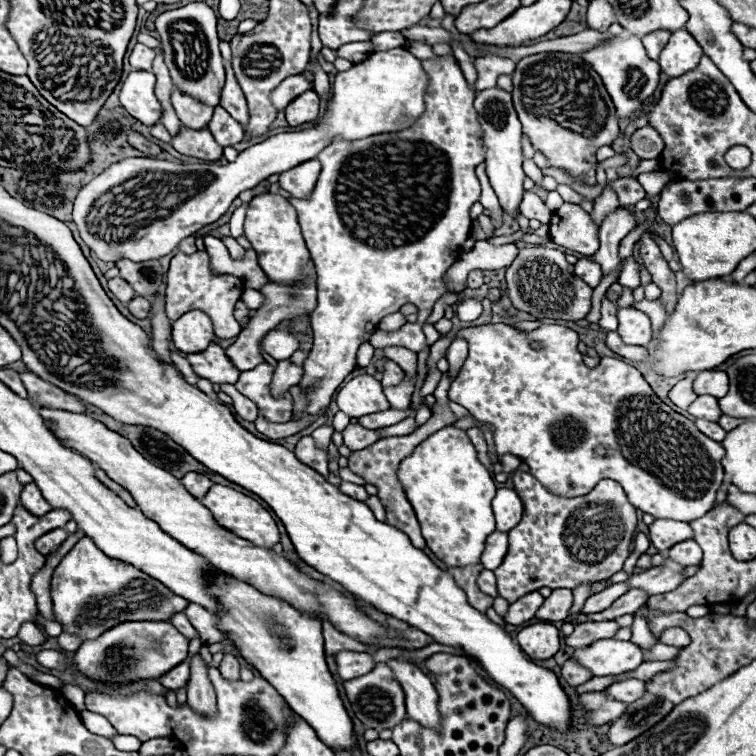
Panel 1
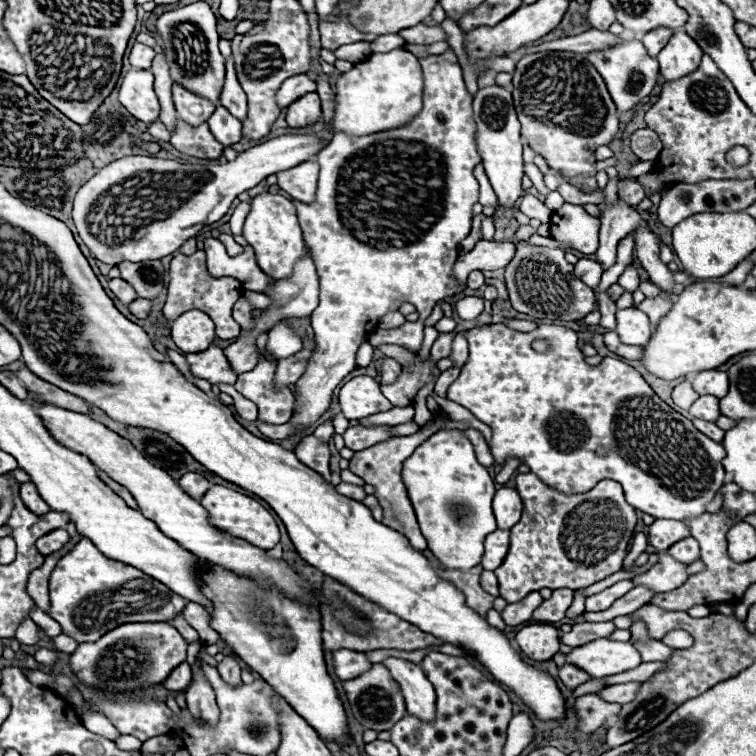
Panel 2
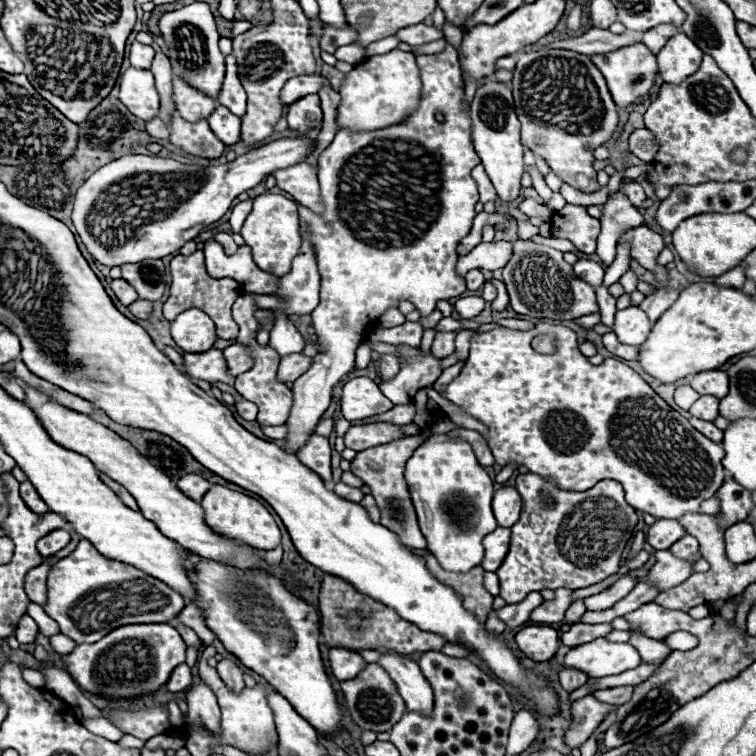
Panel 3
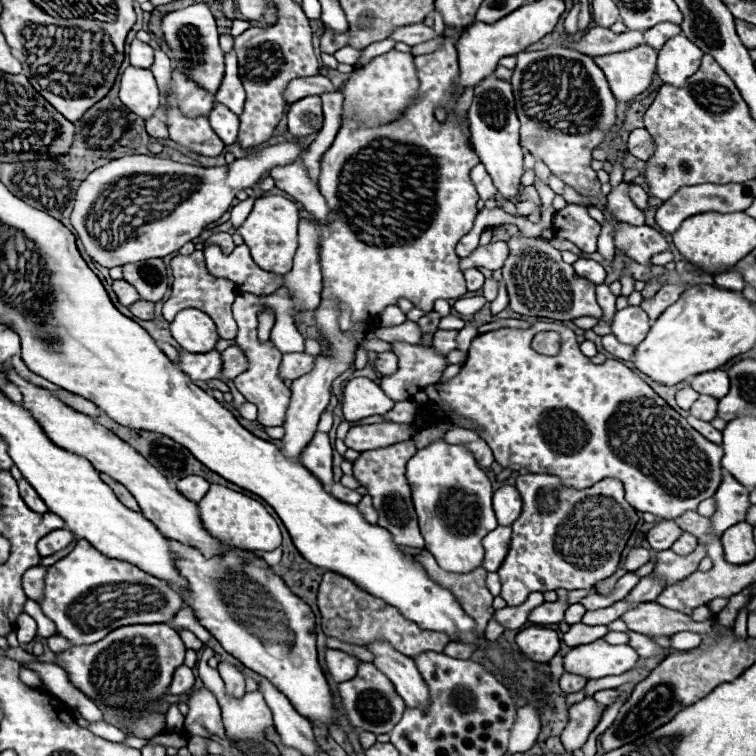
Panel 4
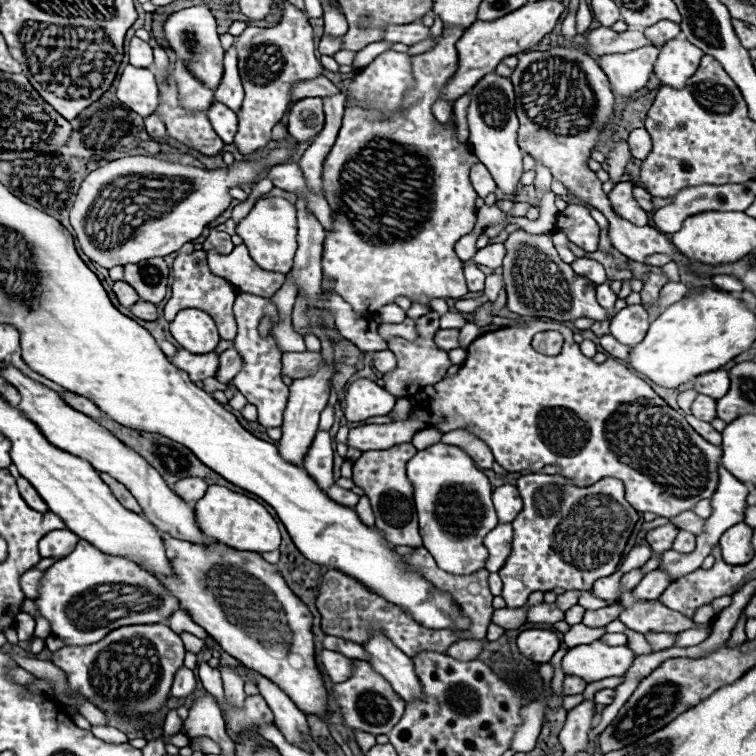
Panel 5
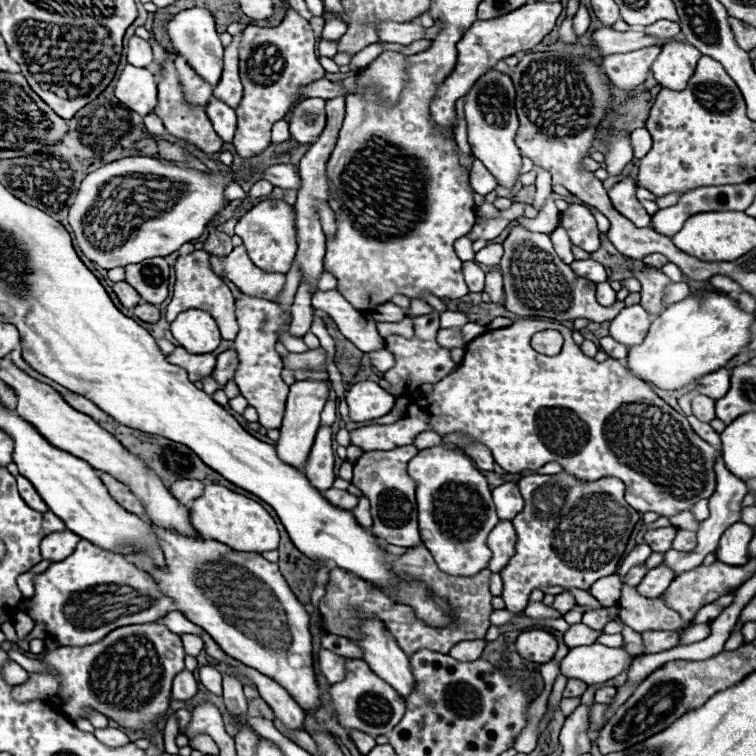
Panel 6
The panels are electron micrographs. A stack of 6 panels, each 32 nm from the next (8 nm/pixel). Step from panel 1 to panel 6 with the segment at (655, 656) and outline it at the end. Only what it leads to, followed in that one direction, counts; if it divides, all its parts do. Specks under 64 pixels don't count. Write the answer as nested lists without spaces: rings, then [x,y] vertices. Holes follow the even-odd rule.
[[[624,626],[622,636],[624,636],[624,648],[626,648],[626,650],[628,650],[632,656],[646,654],[646,646],[644,646],[642,636],[640,636],[638,632],[632,632],[628,626]]]

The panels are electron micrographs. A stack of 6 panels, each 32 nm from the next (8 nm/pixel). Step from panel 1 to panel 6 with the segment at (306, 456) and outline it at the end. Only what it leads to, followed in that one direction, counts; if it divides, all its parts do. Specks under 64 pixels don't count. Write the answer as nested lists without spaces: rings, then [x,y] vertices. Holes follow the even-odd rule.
[[[320,428],[312,444],[304,472],[310,482],[320,490],[328,490],[334,484],[334,450],[332,450],[332,428]]]

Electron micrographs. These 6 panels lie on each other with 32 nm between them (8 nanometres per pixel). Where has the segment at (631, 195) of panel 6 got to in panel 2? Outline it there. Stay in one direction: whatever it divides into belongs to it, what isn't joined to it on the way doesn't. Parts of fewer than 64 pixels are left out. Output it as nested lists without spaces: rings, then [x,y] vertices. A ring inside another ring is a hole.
[[[616,204],[600,218],[600,248],[596,252],[598,262],[604,270],[616,264],[618,242],[640,226],[640,214],[628,204]]]

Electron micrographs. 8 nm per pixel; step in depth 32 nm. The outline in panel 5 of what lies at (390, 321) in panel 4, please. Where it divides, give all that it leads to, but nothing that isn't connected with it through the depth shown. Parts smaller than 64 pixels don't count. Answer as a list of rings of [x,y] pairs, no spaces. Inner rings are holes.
[[[396,304],[384,306],[378,314],[380,314],[380,322],[382,324],[400,324],[400,322],[406,320],[406,312]]]

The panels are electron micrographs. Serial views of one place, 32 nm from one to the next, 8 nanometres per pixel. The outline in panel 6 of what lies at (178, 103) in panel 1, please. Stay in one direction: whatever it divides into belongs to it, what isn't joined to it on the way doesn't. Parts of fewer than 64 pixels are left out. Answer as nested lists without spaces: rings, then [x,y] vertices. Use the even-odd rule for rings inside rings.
[[[176,58],[174,64],[176,64],[180,86],[184,92],[184,102],[188,102],[188,106],[206,108],[208,100],[212,98],[212,86],[206,84],[198,74],[194,74],[184,58]]]

